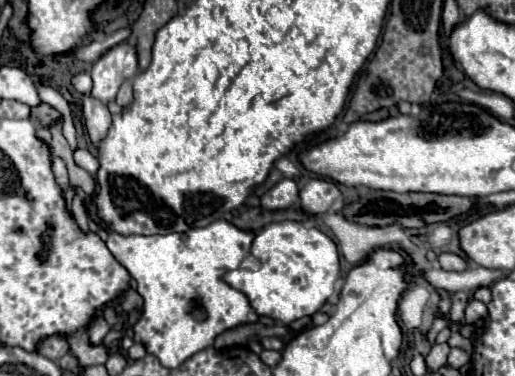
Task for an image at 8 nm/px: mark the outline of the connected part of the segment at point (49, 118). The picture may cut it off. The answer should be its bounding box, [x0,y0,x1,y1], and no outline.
[32,105,58,125]

